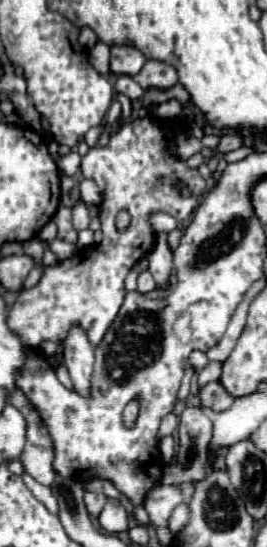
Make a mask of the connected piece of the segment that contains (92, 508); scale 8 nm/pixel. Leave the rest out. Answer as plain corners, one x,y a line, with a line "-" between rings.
85,493
85,505
87,505
87,511
89,511
89,515
95,519
95,517
99,517
99,513
101,513
101,509
105,507
105,503
107,503
107,497
103,495
103,493

